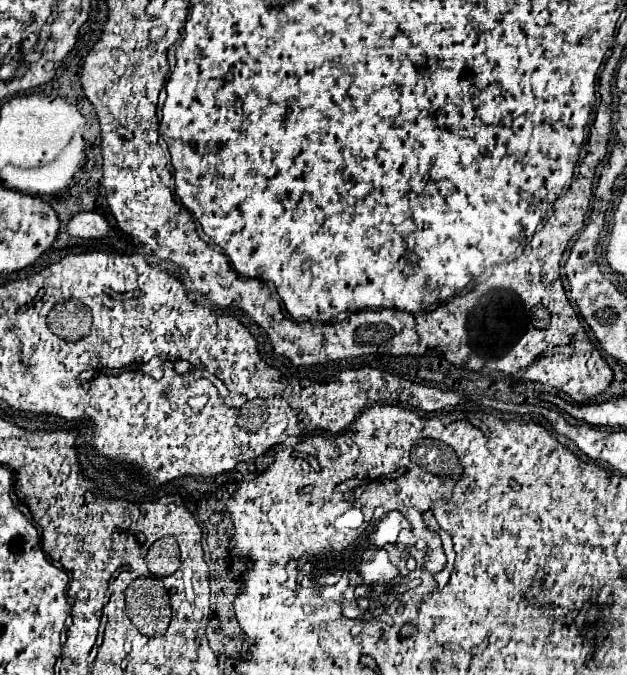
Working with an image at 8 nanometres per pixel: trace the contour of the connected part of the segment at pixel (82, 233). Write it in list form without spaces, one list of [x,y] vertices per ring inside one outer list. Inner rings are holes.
[[[80,212],[68,222],[66,230],[80,238],[104,238],[110,232],[110,224],[98,212]]]

